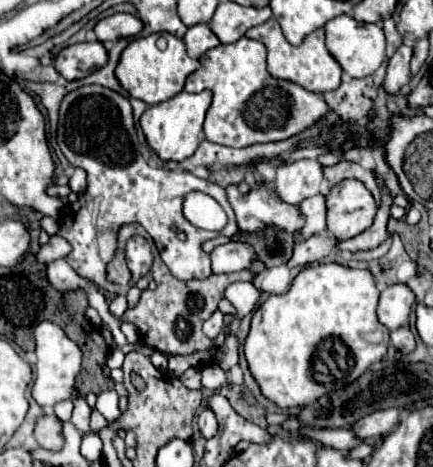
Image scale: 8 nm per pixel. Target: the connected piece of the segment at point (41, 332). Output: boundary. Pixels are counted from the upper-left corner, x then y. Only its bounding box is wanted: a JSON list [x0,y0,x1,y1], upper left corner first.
[33,321,81,405]

